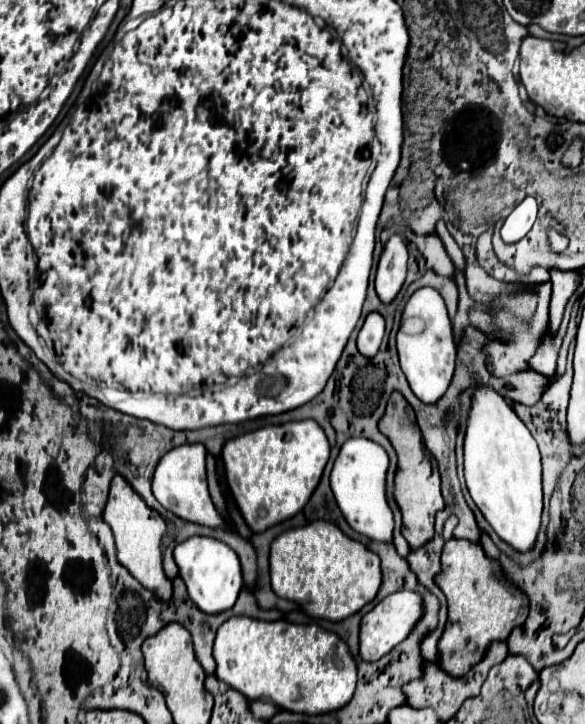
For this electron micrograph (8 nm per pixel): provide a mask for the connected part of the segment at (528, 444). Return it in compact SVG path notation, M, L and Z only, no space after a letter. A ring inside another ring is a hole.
M485 386L477 388L467 420L465 482L473 502L497 536L517 552L531 552L541 530L543 514L541 454L535 438L513 408L495 390Z

